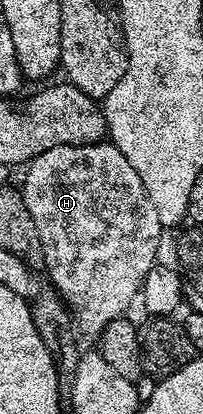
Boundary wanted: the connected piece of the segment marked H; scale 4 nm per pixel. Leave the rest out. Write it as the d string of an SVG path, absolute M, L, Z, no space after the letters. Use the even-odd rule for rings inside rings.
M103 141L94 145L58 145L55 148L47 149L38 157L32 159L25 169L26 176L23 184L20 184L20 191L26 203L26 208L30 211L30 216L34 219L34 224L37 225L38 236L42 242L43 250L43 265L47 268L51 282L49 282L60 294L62 300L72 309L73 319L75 320L77 329L82 333L99 337L108 323L112 323L116 318L123 317L127 312L133 300L139 297L141 285L144 283L146 273L150 268L157 265L158 252L162 242L162 233L164 227L158 218L158 212L154 209L154 204L151 203L149 194L145 190L145 185L142 184L142 178L138 176L138 172L131 167L129 160L118 148L111 142Z

